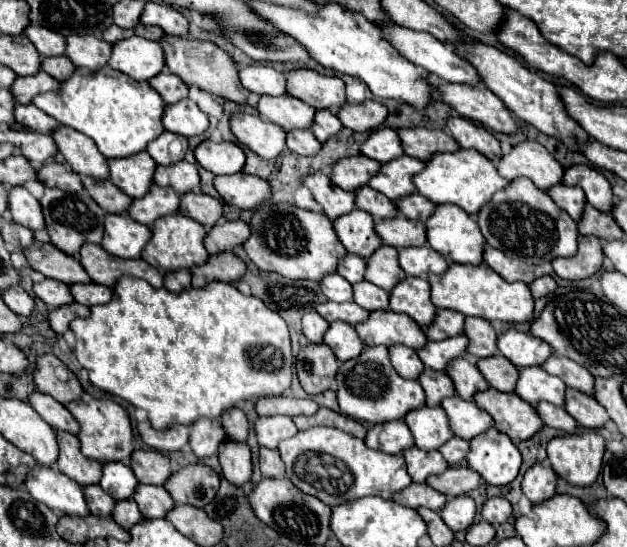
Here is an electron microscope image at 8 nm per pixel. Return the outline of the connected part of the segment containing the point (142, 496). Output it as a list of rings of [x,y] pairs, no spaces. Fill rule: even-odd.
[[[139,484],[133,500],[139,504],[139,510],[145,518],[165,518],[169,510],[173,510],[175,502],[171,494],[161,486],[145,486]]]

